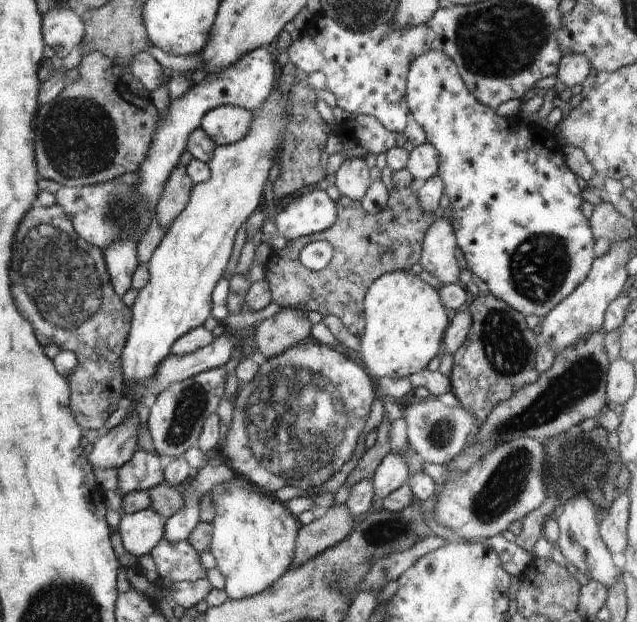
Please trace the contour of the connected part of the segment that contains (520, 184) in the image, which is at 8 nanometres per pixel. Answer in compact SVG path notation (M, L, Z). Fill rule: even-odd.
M428 50L424 55L408 64L405 87L407 93L405 97L409 107L409 120L422 125L426 134L426 142L431 143L439 151L437 175L443 179L444 193L450 198L452 211L450 222L455 231L457 247L460 248L462 255L464 255L466 267L488 285L490 294L499 300L505 301L518 313L525 315L525 317L536 315L536 317L544 319L554 307L574 291L574 288L586 281L592 264L596 259L593 250L596 239L592 233L589 219L583 216L580 208L583 203L582 189L578 186L577 175L565 163L564 146L561 145L557 134L543 129L536 123L527 122L522 117L516 117L516 115L509 118L498 116L493 108L480 103L468 91L466 84L458 73L457 65L449 57L446 57L444 53Z

